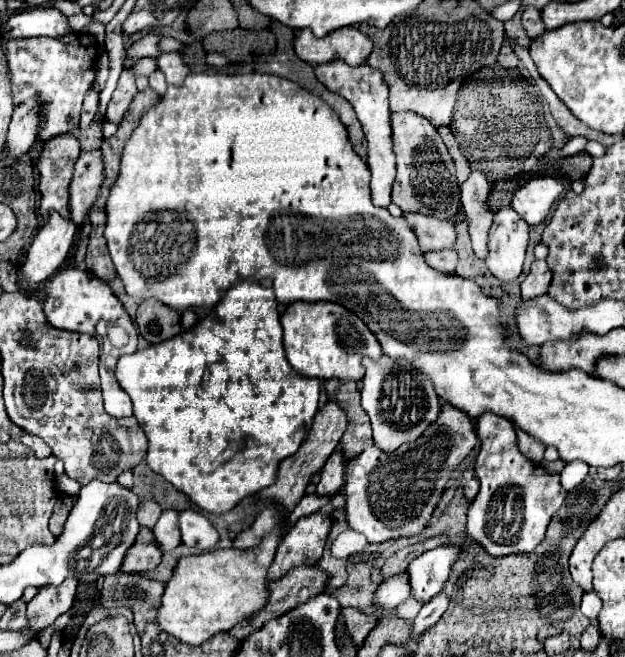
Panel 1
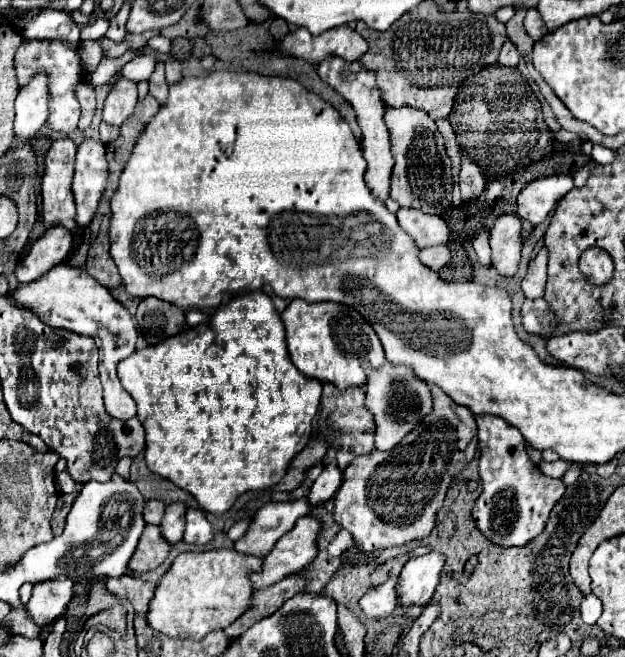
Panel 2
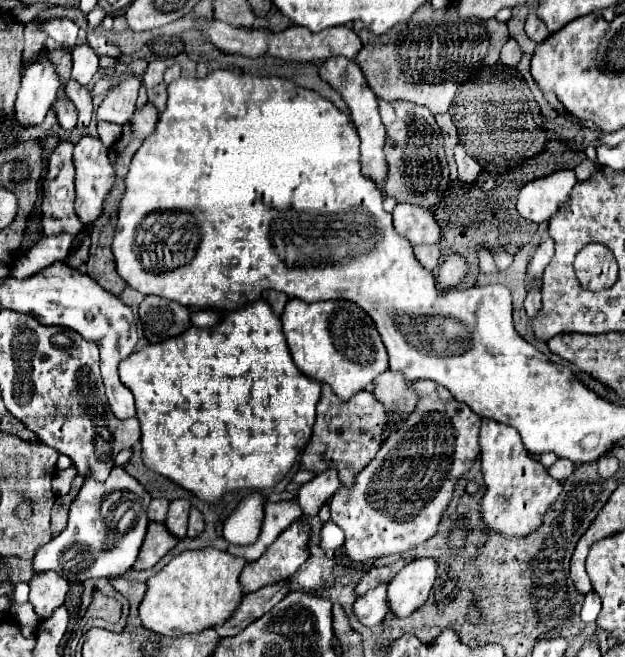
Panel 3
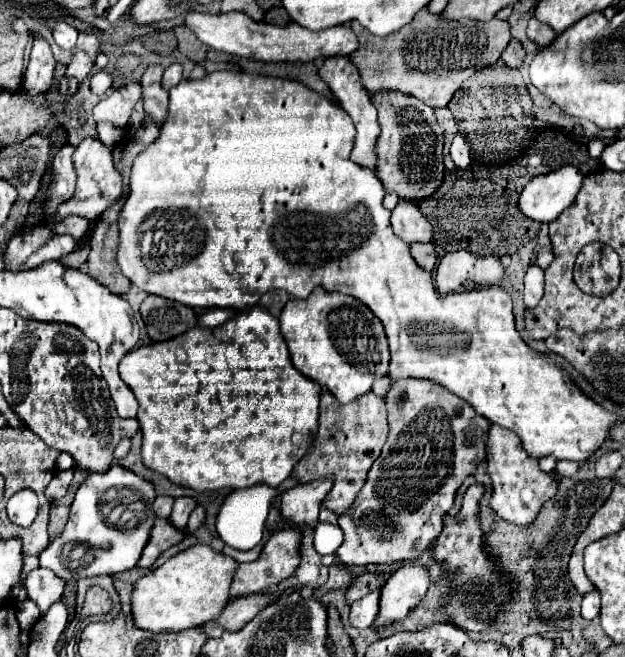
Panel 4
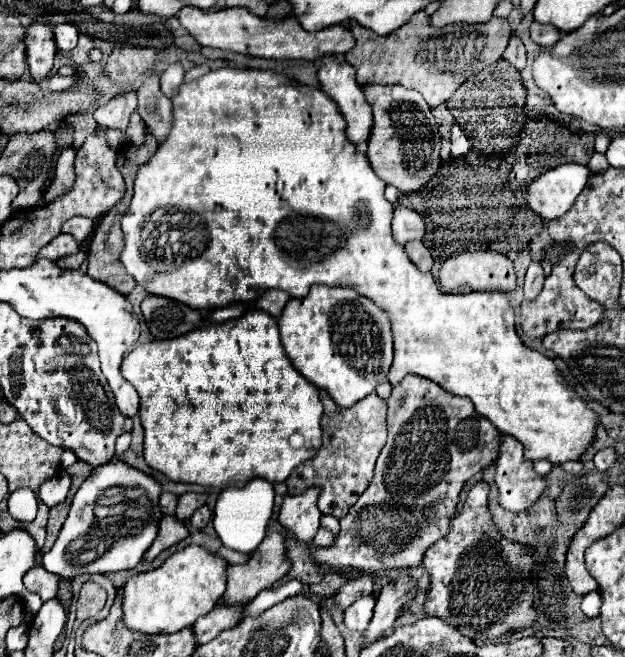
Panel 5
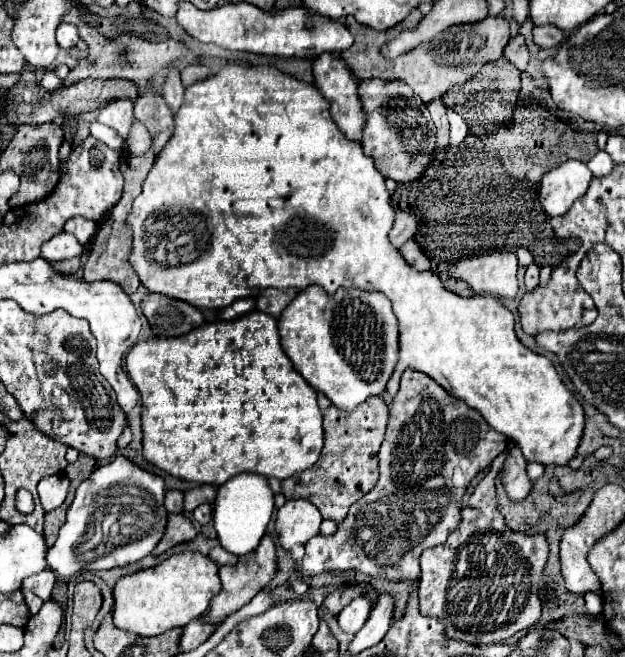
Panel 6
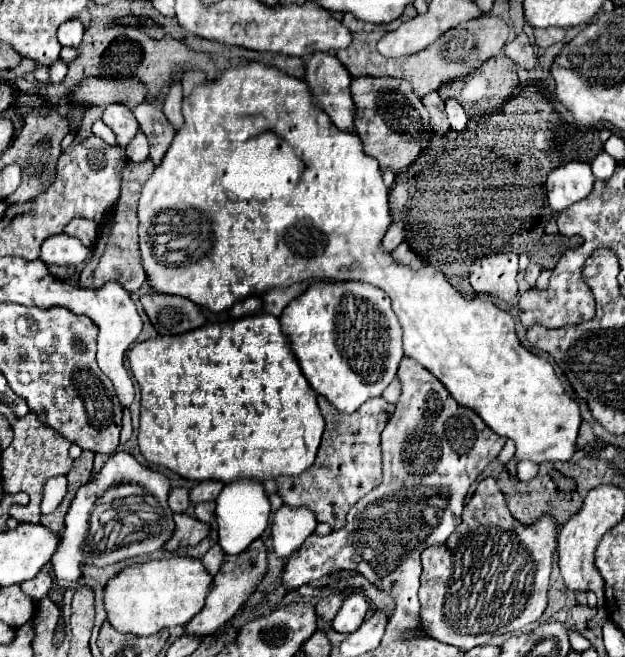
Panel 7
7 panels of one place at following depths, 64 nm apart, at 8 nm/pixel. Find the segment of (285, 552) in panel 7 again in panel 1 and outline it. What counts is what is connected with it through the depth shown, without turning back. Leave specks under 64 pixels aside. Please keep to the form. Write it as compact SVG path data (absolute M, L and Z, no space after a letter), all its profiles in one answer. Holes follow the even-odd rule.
M334 450L334 454L328 458L326 466L322 468L322 480L316 486L316 492L322 494L334 494L344 486L344 452L342 450Z

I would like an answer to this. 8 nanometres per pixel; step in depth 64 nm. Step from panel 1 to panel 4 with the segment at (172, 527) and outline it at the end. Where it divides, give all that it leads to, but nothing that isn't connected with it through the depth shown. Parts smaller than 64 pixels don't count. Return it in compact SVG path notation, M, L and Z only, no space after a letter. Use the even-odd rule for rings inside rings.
M176 498L174 500L174 508L172 508L172 514L170 514L170 524L178 530L186 530L186 522L188 522L188 516L190 512L194 510L196 506L196 500L194 498Z

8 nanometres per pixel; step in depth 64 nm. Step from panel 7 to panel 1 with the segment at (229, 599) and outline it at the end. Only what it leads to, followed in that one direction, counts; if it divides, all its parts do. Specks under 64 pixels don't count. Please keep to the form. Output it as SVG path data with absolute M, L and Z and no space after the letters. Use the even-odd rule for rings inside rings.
M314 512L300 518L282 538L274 562L268 570L270 580L278 580L288 570L302 564L316 564L322 558L332 522L328 512Z

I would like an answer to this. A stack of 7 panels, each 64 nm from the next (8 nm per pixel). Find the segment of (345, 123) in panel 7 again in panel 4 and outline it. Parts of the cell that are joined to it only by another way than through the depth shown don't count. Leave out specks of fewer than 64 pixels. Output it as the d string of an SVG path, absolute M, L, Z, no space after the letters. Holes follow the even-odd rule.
M342 56L326 58L322 68L320 68L320 78L324 82L328 82L328 86L330 86L330 90L336 96L338 104L346 111L355 125L356 138L351 152L352 161L360 164L362 168L376 170L376 160L378 160L376 142L378 142L378 136L380 136L380 124L378 124L376 108L374 108L374 104L370 100L370 92L360 84L358 68L350 60L346 60Z

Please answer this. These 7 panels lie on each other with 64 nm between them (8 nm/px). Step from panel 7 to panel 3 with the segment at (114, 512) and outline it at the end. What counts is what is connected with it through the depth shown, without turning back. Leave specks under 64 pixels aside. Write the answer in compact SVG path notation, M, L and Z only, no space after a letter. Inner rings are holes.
M114 468L106 482L86 478L84 486L70 506L68 526L62 530L62 534L36 550L32 558L34 574L52 570L60 576L66 576L66 580L70 582L122 576L138 558L148 528L146 508L150 500L152 498L144 490L144 486L122 468Z

